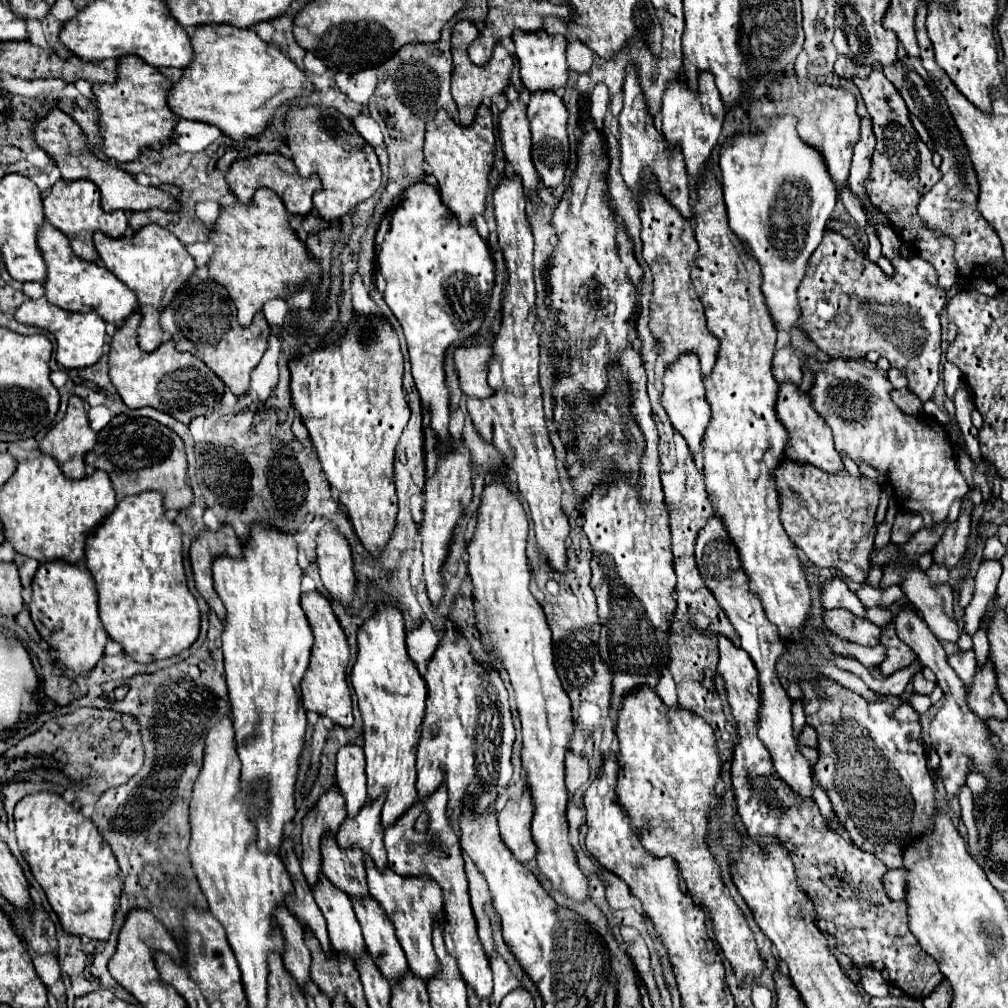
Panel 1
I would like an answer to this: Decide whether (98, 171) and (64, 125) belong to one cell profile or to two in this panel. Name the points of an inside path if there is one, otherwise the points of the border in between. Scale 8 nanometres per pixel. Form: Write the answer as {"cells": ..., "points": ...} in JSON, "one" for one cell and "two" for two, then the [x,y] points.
{"cells":"one","points":[[83,147]]}

